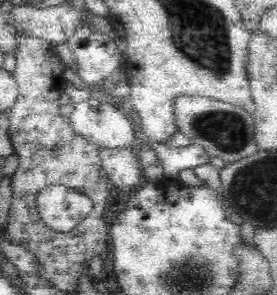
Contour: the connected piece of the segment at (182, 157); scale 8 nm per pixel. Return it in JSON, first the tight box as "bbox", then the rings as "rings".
{"bbox":[151,141,210,186],"rings":[[[154,141],[151,147],[163,167],[164,181],[177,182],[178,186],[180,171],[208,163],[210,155],[201,145],[194,143],[184,147],[172,147],[161,141]]]}

